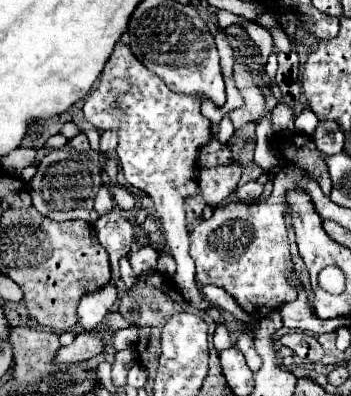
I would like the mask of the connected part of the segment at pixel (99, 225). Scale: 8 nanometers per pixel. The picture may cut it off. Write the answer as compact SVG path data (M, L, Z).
M116 209L100 217L94 225L100 245L110 255L110 267L112 267L112 279L120 279L118 271L118 259L130 253L130 245L134 241L134 227L130 221L126 221Z

